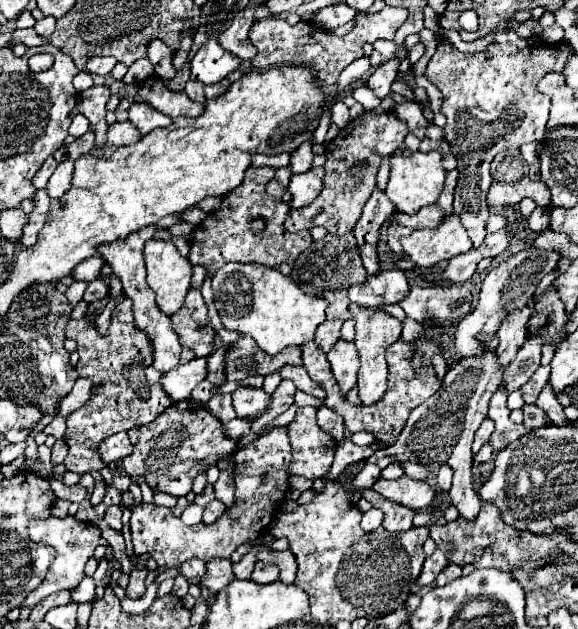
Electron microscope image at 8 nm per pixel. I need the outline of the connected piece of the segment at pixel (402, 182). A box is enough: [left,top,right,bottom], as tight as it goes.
[386,150,446,214]

